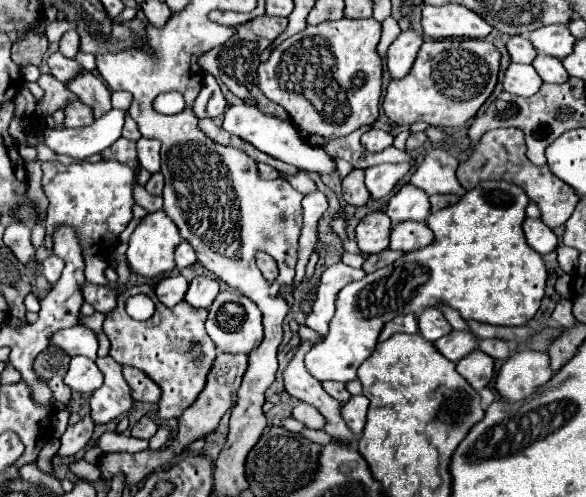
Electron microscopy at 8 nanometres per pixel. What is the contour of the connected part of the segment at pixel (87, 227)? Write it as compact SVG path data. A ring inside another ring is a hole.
M116 160L106 162L82 162L82 164L70 164L64 166L60 162L42 162L44 178L42 186L50 200L48 216L46 216L46 242L44 246L52 250L50 234L58 224L70 224L76 228L84 256L86 256L86 280L92 284L108 284L108 278L104 276L106 264L104 256L112 250L118 242L118 234L128 226L132 220L132 206L134 200L134 170L126 164L120 164Z

